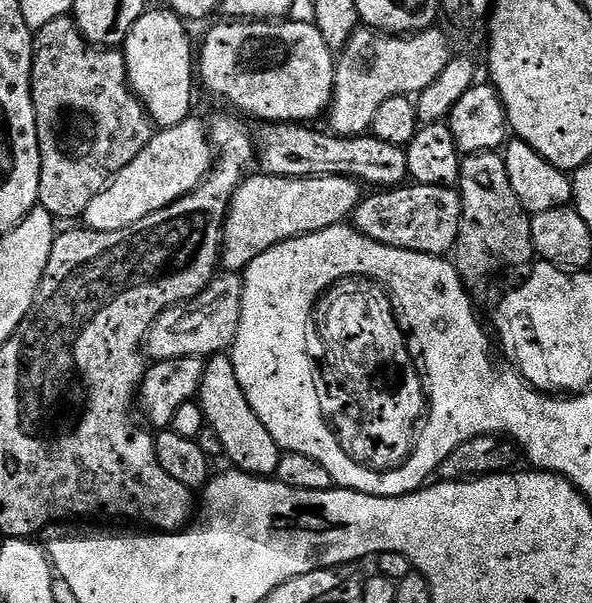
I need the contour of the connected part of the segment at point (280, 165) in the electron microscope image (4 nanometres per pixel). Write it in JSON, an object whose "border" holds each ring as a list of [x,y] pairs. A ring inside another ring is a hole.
{"border":[[[266,123],[256,133],[260,169],[271,177],[351,177],[363,186],[379,190],[396,189],[407,184],[408,155],[401,145],[384,143],[373,135],[340,137],[333,131],[321,133],[306,123]]]}

